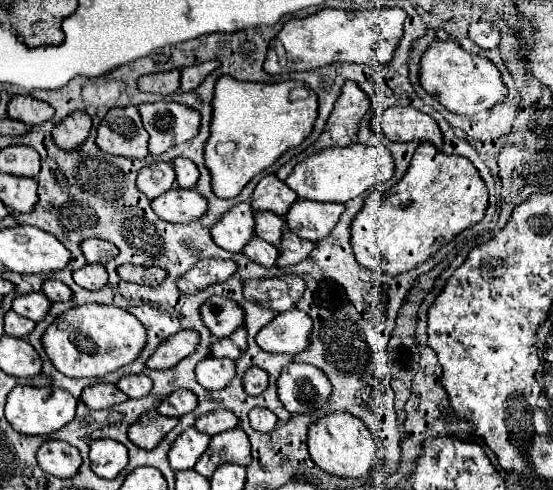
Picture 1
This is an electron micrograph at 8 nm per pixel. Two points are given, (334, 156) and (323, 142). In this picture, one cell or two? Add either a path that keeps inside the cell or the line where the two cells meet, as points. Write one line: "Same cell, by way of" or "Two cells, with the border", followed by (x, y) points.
Two cells, with the border (284, 180), (291, 174), (293, 167), (299, 161), (306, 159), (313, 153), (328, 149), (329, 147), (349, 146), (357, 141)

